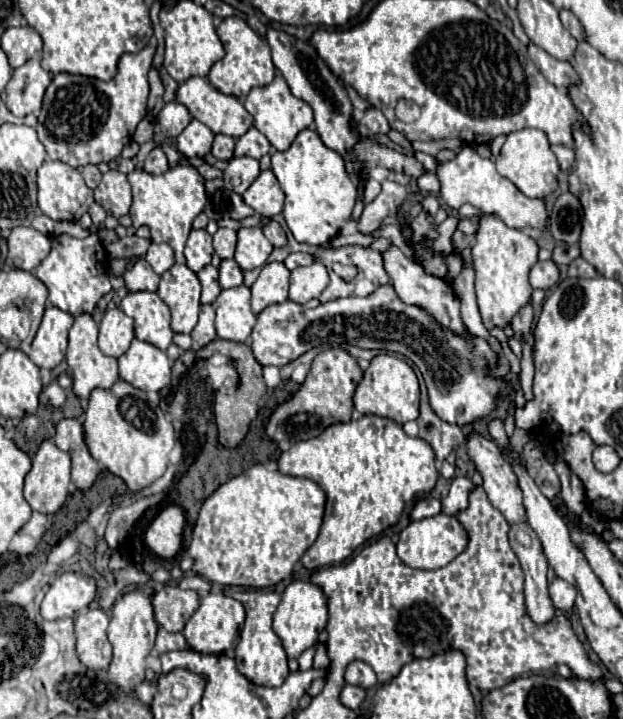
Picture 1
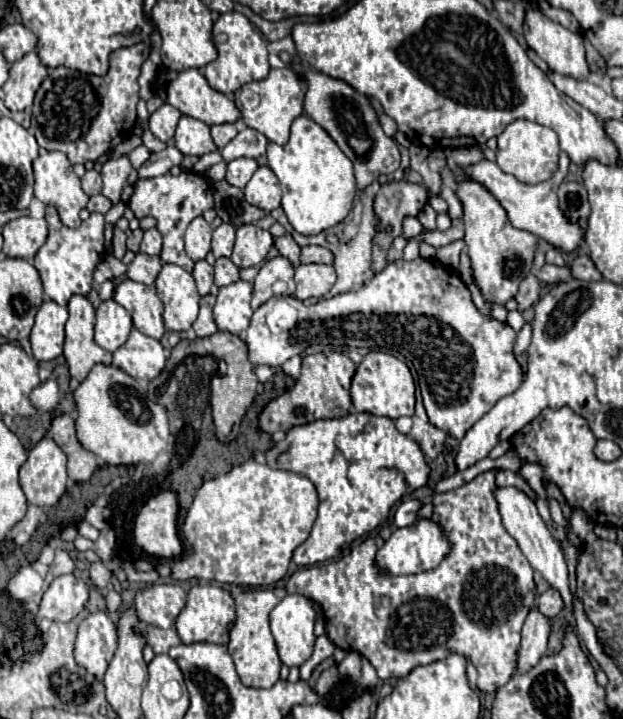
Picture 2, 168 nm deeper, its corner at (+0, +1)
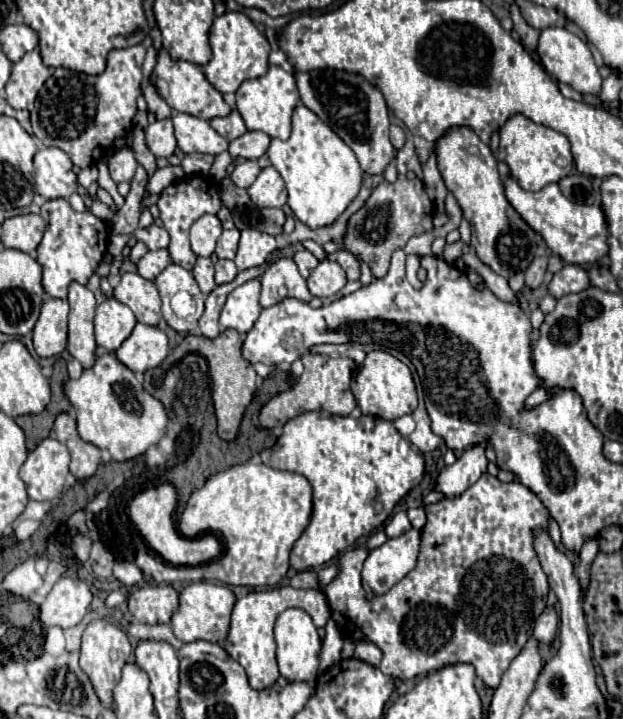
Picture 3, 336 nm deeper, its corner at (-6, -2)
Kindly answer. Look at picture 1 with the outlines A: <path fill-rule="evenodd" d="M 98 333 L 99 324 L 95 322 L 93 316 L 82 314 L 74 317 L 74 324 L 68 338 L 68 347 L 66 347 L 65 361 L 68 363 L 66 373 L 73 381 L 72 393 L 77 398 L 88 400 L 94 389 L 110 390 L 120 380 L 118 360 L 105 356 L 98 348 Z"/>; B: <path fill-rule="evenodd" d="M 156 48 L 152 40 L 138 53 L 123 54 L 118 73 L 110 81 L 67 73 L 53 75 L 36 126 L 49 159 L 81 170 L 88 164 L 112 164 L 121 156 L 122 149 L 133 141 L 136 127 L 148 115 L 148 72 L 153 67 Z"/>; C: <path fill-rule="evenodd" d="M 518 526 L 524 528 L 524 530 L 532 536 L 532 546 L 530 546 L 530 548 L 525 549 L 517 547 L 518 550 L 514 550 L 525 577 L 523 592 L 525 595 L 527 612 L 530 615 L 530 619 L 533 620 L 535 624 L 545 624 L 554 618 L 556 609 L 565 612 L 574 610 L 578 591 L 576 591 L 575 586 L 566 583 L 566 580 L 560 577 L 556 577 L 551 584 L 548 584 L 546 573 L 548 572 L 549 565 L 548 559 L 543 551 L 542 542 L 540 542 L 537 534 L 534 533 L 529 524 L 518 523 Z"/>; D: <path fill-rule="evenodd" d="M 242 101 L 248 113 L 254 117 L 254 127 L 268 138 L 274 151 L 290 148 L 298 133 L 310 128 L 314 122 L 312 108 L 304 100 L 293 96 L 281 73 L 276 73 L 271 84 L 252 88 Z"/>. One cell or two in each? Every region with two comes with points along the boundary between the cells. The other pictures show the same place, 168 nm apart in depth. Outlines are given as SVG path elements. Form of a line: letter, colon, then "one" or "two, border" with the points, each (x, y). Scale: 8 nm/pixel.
A: one
B: one
C: two, border (549, 584), (549, 598), (555, 609)
D: one

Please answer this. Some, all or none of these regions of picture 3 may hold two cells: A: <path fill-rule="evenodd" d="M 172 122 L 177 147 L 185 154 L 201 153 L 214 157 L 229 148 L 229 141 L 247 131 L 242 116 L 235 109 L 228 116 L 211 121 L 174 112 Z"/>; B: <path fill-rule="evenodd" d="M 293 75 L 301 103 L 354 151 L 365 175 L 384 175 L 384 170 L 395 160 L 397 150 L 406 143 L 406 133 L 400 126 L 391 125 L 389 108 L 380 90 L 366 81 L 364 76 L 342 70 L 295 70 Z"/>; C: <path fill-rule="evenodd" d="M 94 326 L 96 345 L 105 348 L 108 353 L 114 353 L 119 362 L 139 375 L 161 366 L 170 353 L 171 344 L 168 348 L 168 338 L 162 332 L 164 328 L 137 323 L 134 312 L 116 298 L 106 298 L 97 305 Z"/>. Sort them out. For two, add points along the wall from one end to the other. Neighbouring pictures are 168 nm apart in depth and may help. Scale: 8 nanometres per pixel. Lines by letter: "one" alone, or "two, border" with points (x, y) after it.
A: two, border (209, 121), (218, 132), (228, 141)
B: two, border (391, 125), (388, 128), (388, 137), (396, 150)
C: two, border (136, 322), (131, 333), (115, 352)

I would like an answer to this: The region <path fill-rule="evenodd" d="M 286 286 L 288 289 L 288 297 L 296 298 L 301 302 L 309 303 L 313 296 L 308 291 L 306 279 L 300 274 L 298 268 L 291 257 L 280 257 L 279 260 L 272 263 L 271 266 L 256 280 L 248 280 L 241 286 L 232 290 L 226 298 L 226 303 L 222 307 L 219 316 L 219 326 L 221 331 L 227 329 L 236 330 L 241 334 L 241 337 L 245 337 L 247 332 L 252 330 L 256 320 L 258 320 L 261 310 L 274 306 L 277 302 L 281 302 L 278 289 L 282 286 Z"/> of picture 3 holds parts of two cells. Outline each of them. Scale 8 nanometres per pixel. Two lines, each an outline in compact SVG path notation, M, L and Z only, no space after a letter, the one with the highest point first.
M280 257L260 276L261 295L259 304L262 309L281 302L278 289L286 286L288 297L309 303L313 296L308 291L306 279L300 274L291 257Z
M260 279L248 280L245 284L232 290L219 316L221 331L233 329L244 338L245 334L252 330L263 310L259 304L260 295Z

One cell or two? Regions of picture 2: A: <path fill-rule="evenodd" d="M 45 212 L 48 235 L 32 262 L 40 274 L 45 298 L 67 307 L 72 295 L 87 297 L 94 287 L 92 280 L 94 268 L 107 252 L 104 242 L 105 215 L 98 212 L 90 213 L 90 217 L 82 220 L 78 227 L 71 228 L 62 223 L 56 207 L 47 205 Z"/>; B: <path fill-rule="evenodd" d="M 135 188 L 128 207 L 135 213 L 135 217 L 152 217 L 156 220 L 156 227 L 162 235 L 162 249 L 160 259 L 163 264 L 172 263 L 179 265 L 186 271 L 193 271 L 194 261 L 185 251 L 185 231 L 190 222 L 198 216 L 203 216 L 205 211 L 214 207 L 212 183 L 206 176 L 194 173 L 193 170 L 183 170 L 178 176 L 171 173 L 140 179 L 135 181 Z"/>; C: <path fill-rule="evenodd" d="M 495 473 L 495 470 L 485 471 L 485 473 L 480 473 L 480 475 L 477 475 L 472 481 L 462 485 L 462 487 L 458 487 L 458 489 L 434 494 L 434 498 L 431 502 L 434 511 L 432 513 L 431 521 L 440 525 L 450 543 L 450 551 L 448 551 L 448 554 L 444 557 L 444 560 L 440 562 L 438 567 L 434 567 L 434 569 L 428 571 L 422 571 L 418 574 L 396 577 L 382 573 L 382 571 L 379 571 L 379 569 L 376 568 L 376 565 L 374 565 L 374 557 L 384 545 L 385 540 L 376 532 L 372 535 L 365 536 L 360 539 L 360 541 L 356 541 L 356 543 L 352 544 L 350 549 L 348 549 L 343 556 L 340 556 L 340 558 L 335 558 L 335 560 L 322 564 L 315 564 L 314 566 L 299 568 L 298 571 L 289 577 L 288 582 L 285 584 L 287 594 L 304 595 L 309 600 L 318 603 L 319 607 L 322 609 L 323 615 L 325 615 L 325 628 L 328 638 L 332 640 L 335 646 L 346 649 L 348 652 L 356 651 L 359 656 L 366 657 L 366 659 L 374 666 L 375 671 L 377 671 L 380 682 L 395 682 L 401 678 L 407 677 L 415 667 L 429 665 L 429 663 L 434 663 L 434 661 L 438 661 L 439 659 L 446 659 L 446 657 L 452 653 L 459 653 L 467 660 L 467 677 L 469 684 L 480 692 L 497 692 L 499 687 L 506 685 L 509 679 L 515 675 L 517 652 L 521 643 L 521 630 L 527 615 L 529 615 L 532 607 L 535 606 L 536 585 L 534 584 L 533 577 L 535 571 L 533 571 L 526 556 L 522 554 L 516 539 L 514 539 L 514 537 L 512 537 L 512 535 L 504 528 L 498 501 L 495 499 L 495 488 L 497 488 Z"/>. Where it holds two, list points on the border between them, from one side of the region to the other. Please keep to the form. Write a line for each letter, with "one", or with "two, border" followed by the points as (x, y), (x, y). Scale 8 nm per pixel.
A: one
B: one
C: one

